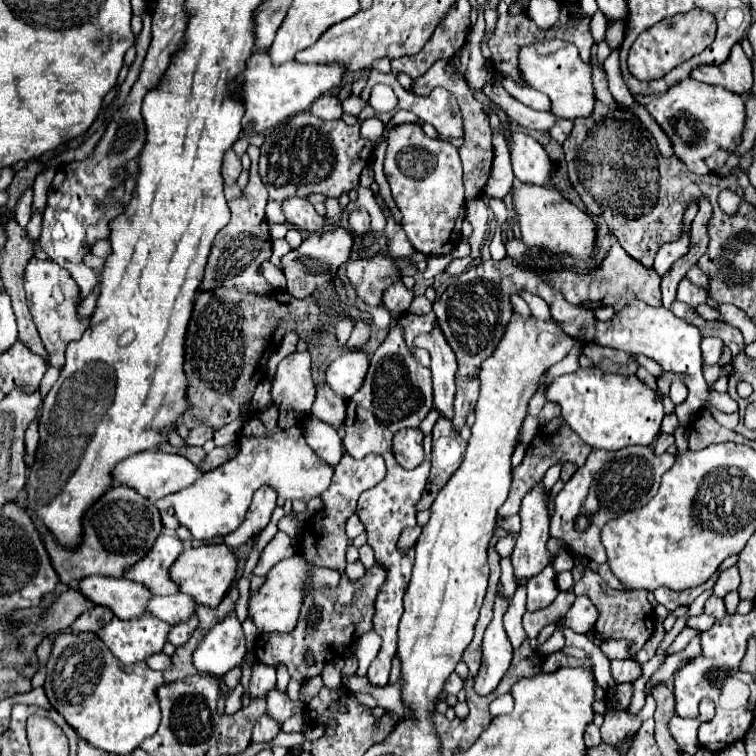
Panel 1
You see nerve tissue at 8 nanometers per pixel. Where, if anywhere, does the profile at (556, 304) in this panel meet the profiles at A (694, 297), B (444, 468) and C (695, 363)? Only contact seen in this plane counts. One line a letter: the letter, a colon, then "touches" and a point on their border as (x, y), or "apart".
A: apart
B: touches (452, 427)
C: touches (595, 331)

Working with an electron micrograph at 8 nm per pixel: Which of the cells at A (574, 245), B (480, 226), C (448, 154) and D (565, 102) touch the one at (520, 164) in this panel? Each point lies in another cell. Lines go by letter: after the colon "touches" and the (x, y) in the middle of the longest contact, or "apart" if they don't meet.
A: touches (534, 184)
B: apart
C: apart
D: apart

